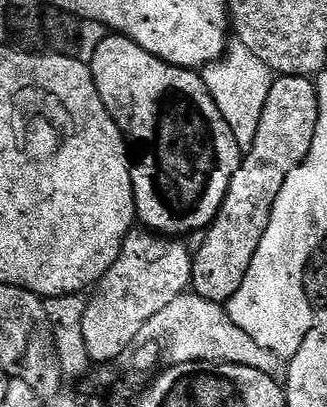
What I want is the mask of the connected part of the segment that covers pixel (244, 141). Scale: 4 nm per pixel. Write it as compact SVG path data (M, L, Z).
M239 42L228 45L224 57L212 64L205 65L200 78L207 86L215 106L219 106L219 114L223 114L223 122L231 126L231 134L235 134L235 142L242 154L251 150L255 142L255 133L259 131L259 118L263 118L263 106L267 106L267 94L271 94L271 86L275 74L247 46Z

